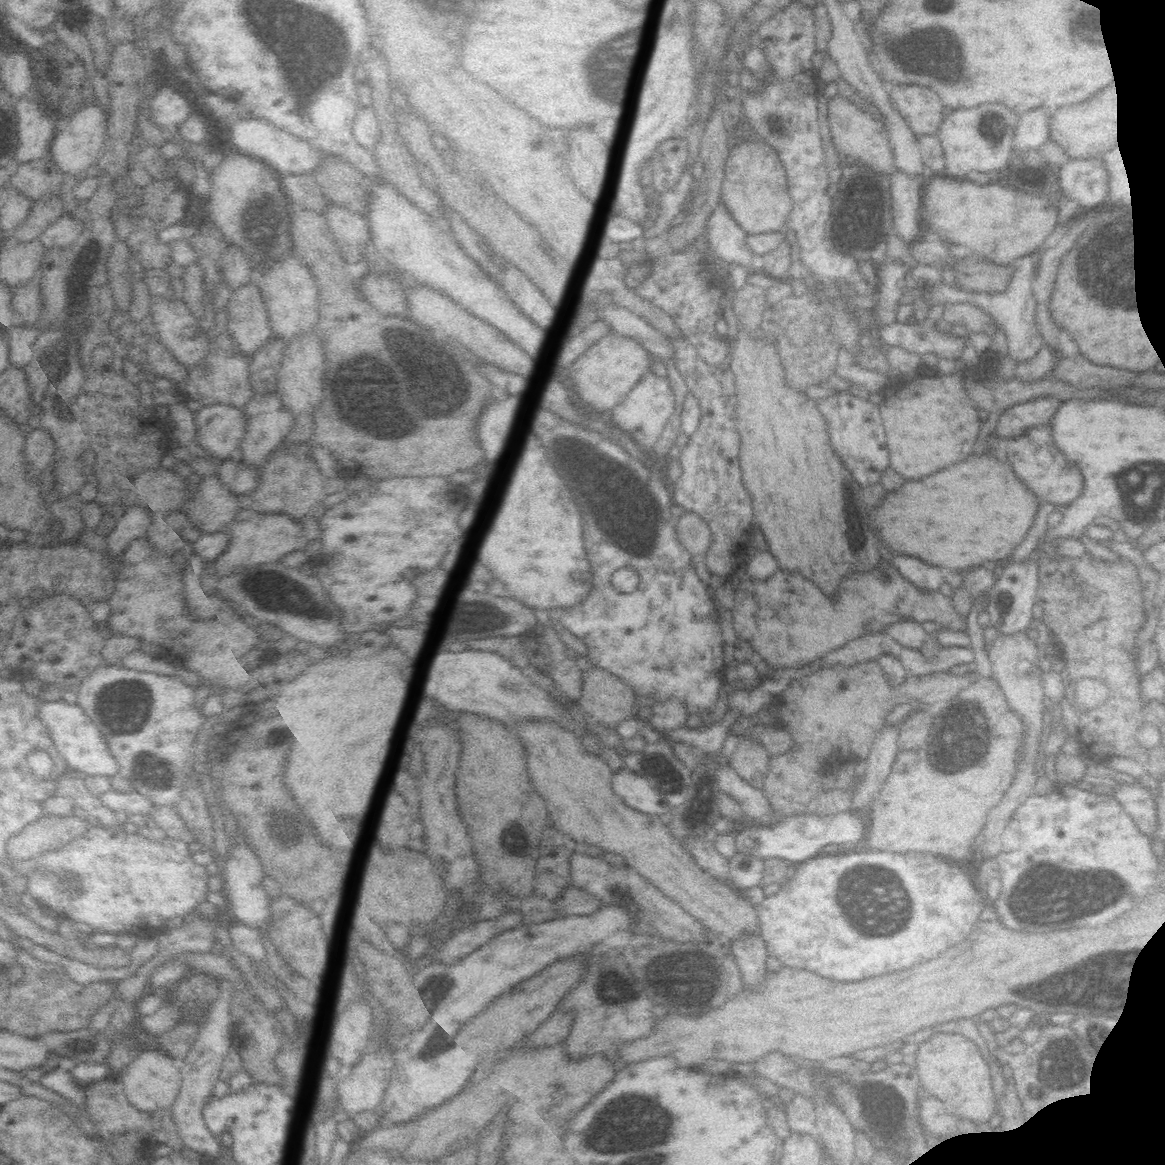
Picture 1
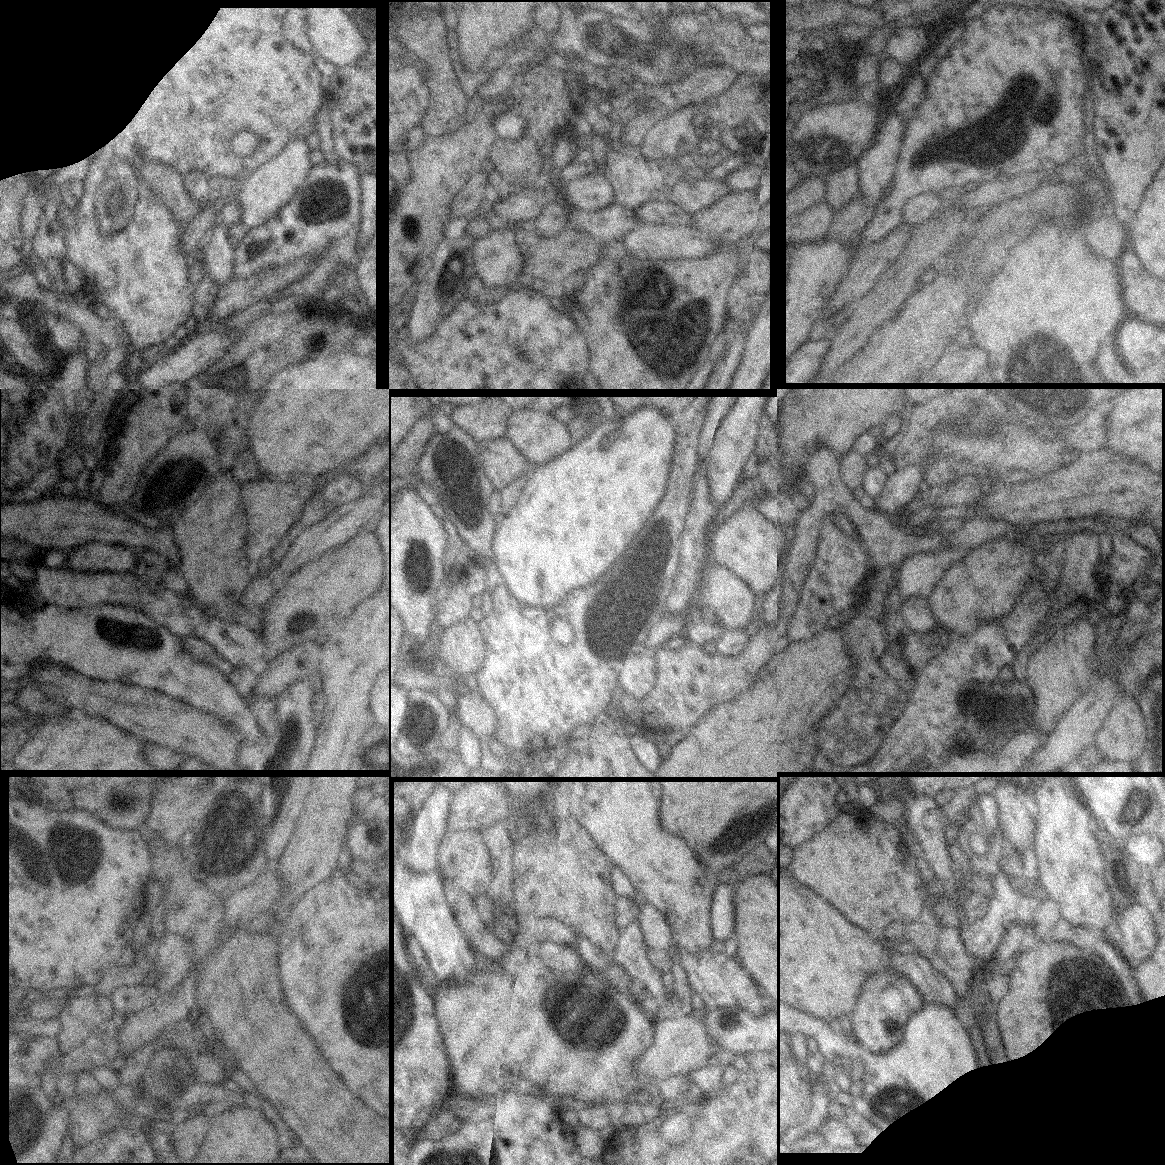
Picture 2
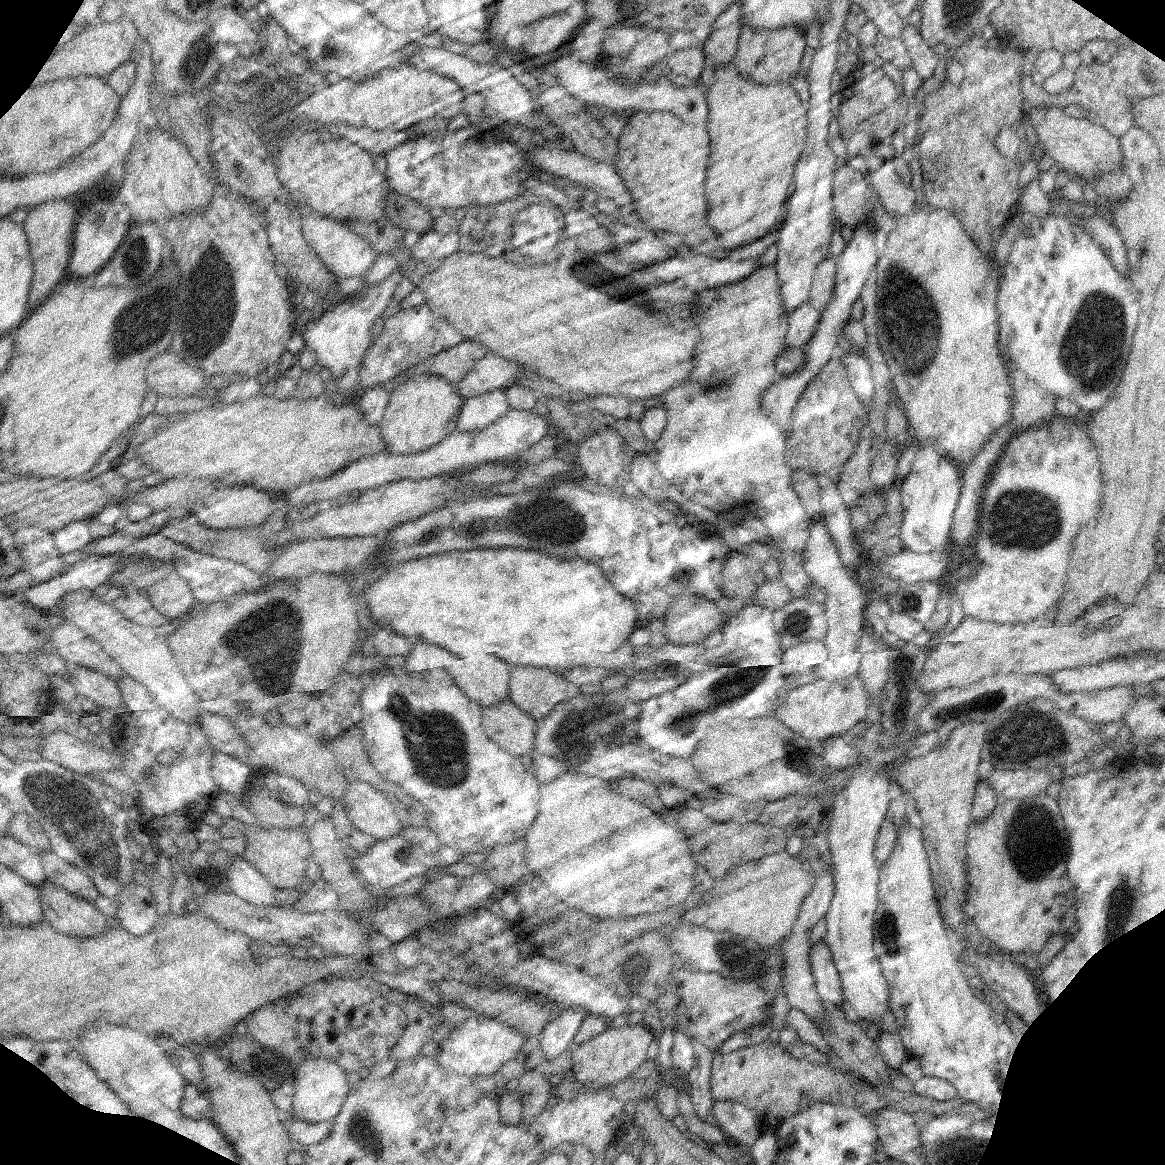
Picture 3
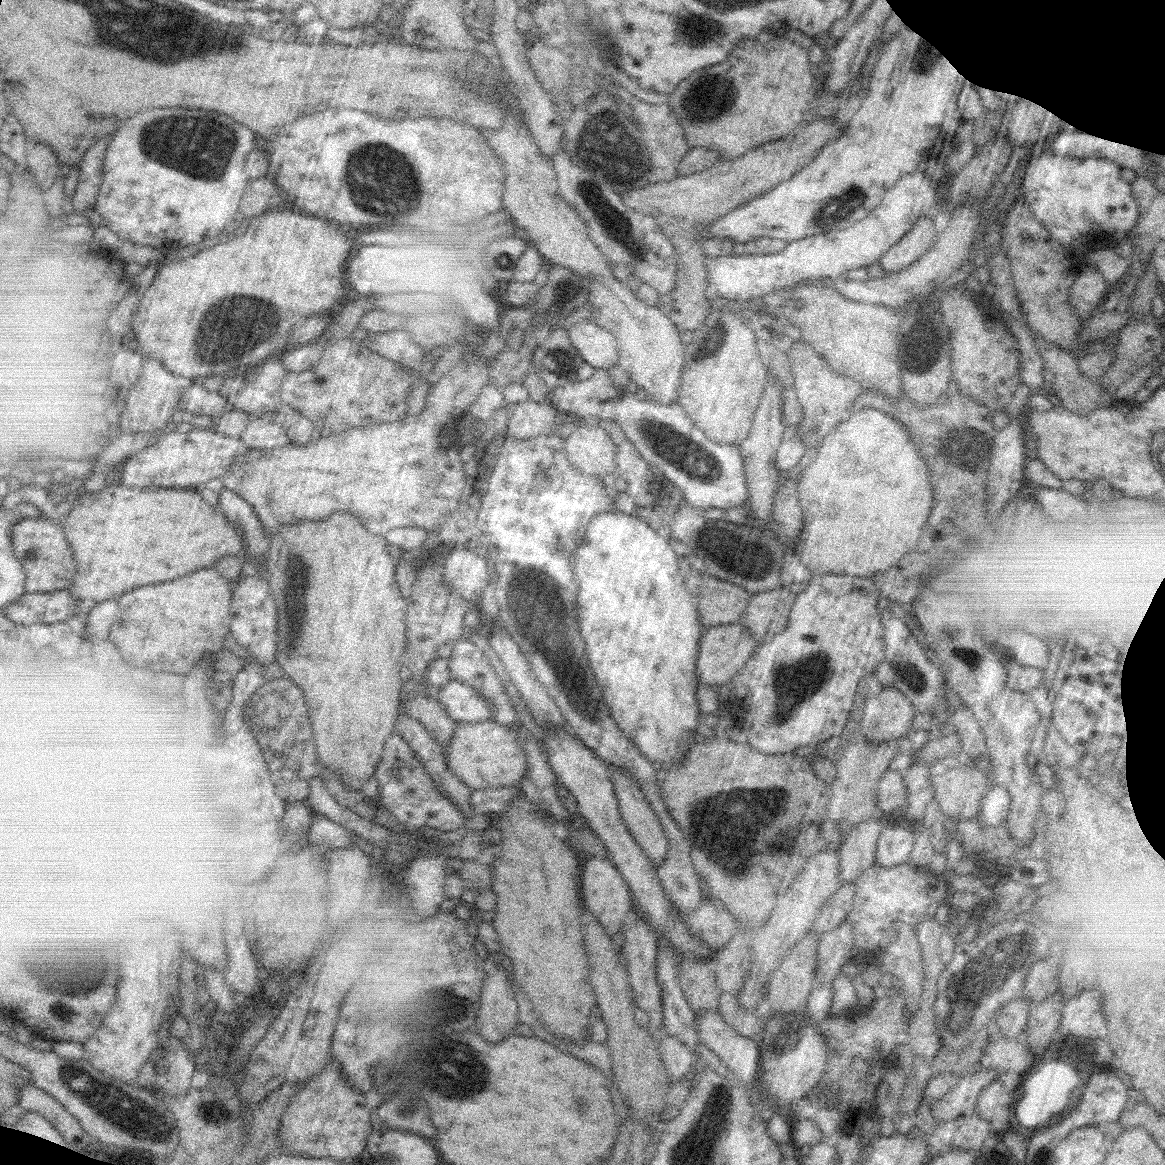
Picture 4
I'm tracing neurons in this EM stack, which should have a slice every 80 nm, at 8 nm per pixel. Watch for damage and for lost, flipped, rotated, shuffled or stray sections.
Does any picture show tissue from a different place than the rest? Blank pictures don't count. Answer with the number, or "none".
none

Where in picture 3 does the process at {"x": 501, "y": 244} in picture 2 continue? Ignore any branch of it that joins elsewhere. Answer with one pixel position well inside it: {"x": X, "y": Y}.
{"x": 367, "y": 807}

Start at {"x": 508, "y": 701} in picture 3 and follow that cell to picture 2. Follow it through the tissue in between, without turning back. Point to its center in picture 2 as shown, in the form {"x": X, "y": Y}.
{"x": 488, "y": 420}

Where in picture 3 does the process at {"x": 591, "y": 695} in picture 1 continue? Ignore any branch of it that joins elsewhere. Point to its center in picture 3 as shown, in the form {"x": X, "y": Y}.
{"x": 692, "y": 615}

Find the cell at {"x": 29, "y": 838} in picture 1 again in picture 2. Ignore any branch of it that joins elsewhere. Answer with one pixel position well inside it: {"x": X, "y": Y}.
{"x": 170, "y": 188}

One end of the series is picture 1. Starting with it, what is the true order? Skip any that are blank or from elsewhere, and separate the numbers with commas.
1, 2, 4, 3

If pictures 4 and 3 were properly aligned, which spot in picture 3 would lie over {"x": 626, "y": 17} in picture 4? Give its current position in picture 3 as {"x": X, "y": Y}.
{"x": 1142, "y": 791}

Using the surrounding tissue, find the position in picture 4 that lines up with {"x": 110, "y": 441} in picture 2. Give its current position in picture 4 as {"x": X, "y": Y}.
{"x": 999, "y": 315}

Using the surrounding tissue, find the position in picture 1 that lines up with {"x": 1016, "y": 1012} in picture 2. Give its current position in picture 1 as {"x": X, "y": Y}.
{"x": 1101, "y": 341}

